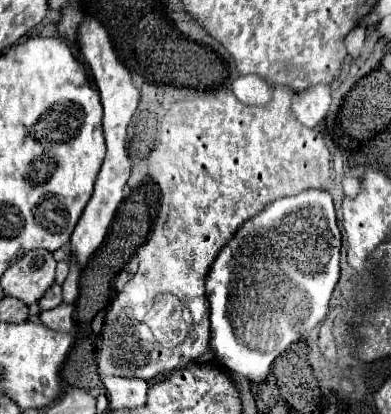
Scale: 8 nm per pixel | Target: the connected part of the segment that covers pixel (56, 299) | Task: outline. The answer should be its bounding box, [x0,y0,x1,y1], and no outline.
[38,284,62,310]

